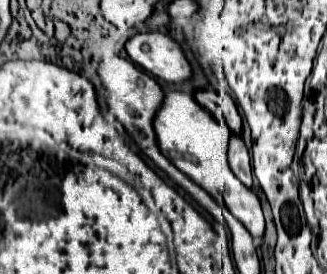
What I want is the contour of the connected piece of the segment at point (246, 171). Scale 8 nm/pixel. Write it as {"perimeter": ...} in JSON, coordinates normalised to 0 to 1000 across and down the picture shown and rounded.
{"perimeter":[[[706,489],[700,511],[700,599],[713,635],[755,679],[768,686],[774,672],[774,642],[768,642],[768,577],[761,577],[761,547],[743,518],[743,504],[731,489]]]}

